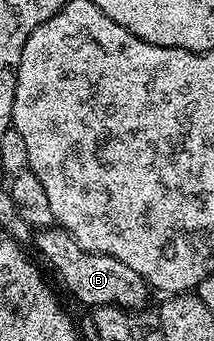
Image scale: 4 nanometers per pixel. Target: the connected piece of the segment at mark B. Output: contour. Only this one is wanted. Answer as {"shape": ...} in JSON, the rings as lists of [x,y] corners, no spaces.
{"shape":[[[60,227],[36,230],[32,234],[31,241],[32,244],[37,244],[38,251],[49,260],[49,265],[57,272],[57,277],[61,280],[62,287],[75,300],[82,301],[83,304],[89,305],[88,307],[116,305],[119,309],[130,311],[141,311],[146,308],[145,304],[148,303],[149,296],[151,296],[149,284],[139,275],[135,275],[135,271],[131,271],[131,267],[126,267],[124,263],[119,263],[119,259],[115,259],[111,255],[99,255],[91,251],[83,251],[83,247],[79,247],[79,243],[75,243],[73,236]]]}

